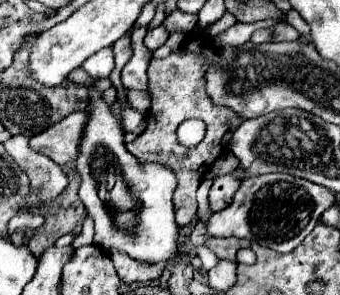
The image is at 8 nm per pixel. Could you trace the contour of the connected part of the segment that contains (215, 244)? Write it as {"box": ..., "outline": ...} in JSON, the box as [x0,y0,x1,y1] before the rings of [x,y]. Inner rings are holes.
{"box":[206,237,251,263],"outline":[[[210,237],[208,243],[206,243],[206,247],[210,247],[220,259],[228,259],[228,261],[234,261],[234,263],[236,263],[238,249],[250,246],[251,241],[238,239],[238,237],[228,237],[228,239],[214,239],[214,237]]]}

